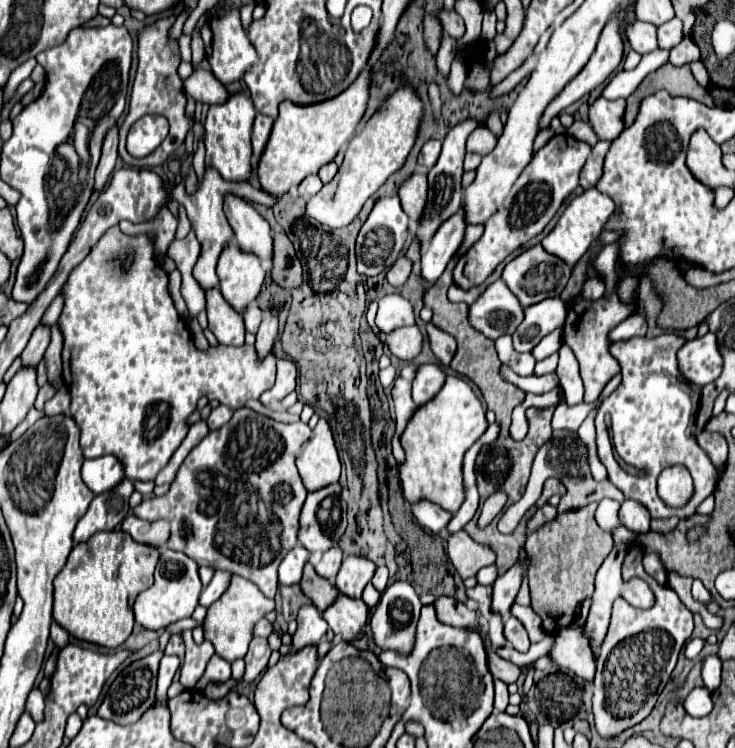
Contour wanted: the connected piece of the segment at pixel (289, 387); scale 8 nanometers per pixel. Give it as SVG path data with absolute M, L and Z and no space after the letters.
M278 358L276 384L260 396L262 404L270 406L272 402L280 402L284 396L288 396L292 390L296 390L296 378L298 378L296 364L288 358Z

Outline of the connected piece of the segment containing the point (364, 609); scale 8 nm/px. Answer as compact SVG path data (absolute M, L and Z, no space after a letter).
M338 596L338 600L322 612L324 620L332 628L332 632L346 640L360 640L368 632L368 618L370 618L370 608L366 606L364 600L350 598L350 596Z

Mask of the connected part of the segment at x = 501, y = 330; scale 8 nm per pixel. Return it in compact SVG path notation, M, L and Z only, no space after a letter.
M504 280L490 284L484 294L470 306L470 324L484 336L496 340L512 334L524 320L524 306L508 290Z

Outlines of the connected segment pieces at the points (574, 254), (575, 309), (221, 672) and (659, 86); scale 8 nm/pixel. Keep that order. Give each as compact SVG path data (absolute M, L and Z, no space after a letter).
M590 188L584 194L576 196L568 204L568 208L564 210L564 214L560 216L556 228L542 240L544 250L550 252L550 254L554 254L554 256L558 256L558 258L562 258L566 264L574 266L582 258L582 254L590 248L590 244L594 240L598 240L598 236L602 234L608 218L614 214L614 208L616 208L614 200L610 200L608 194L598 192L596 188Z
M616 286L610 290L608 296L602 296L598 300L586 300L586 298L578 298L574 302L570 302L568 308L568 316L566 316L566 324L564 324L564 332L562 332L562 340L572 348L576 360L580 362L580 376L584 382L584 398L586 402L592 402L600 396L602 388L606 386L606 382L616 376L620 372L620 364L618 360L610 354L610 344L612 340L608 338L610 330L616 328L622 320L630 318L636 312L636 298L638 292L634 292L634 300L632 302L622 302L618 298Z
M214 654L214 656L210 658L208 666L206 666L204 676L198 680L196 690L204 690L204 686L206 686L208 682L226 682L228 678L230 678L230 662L226 662L224 658L220 658L220 656Z
M666 64L662 68L658 68L656 72L648 74L642 84L638 86L638 90L626 100L626 116L624 116L624 124L632 126L636 120L636 112L640 106L640 100L644 100L646 96L658 92L658 90L666 90L670 96L684 96L684 98L692 98L698 100L710 108L714 108L714 100L710 96L710 92L706 88L702 88L692 72L690 66L682 66L682 68L674 68L672 64Z

